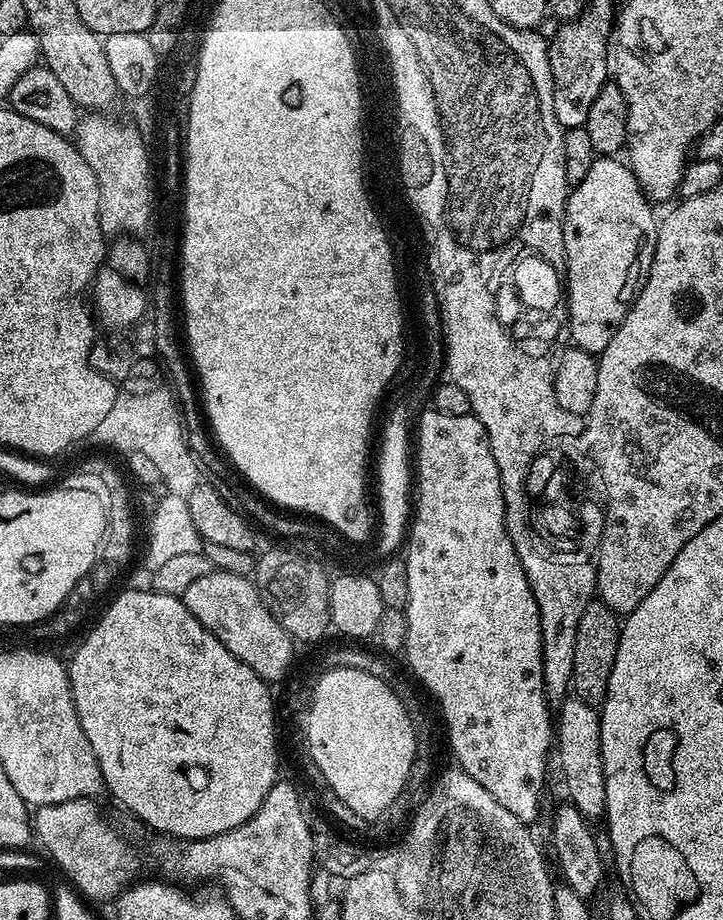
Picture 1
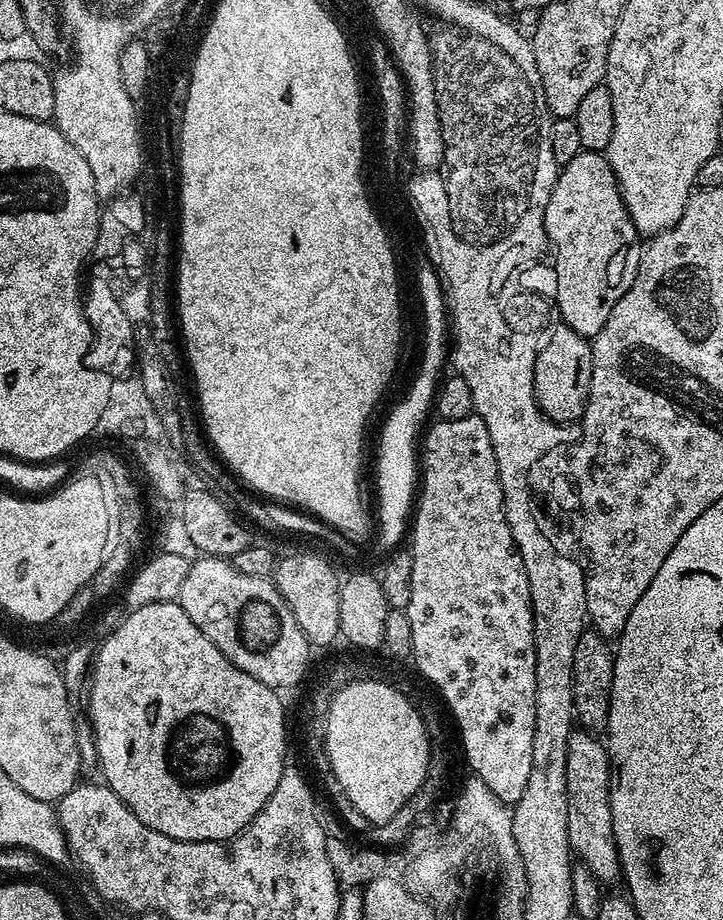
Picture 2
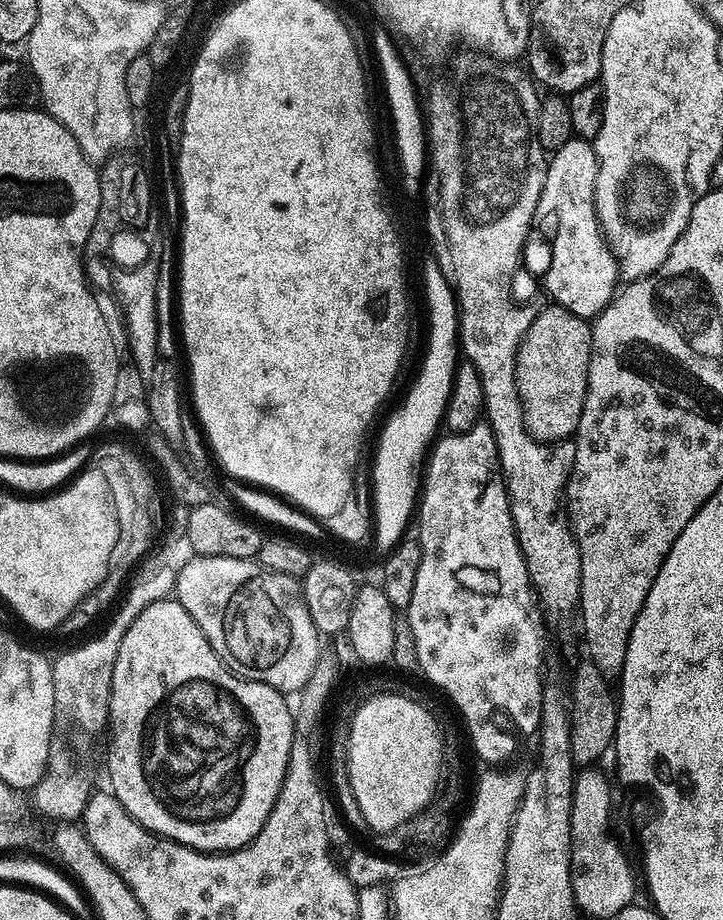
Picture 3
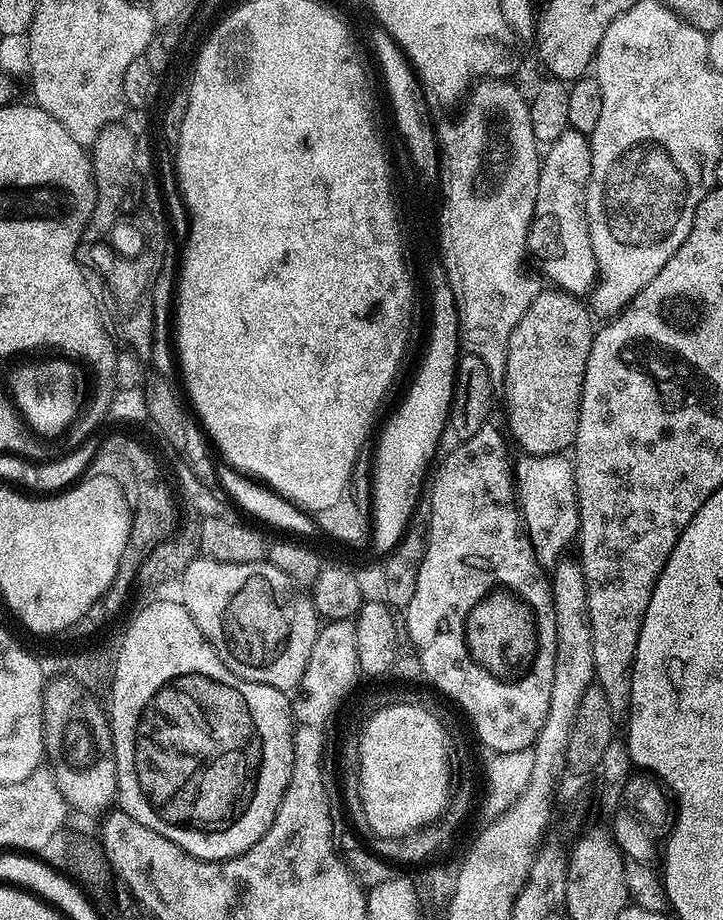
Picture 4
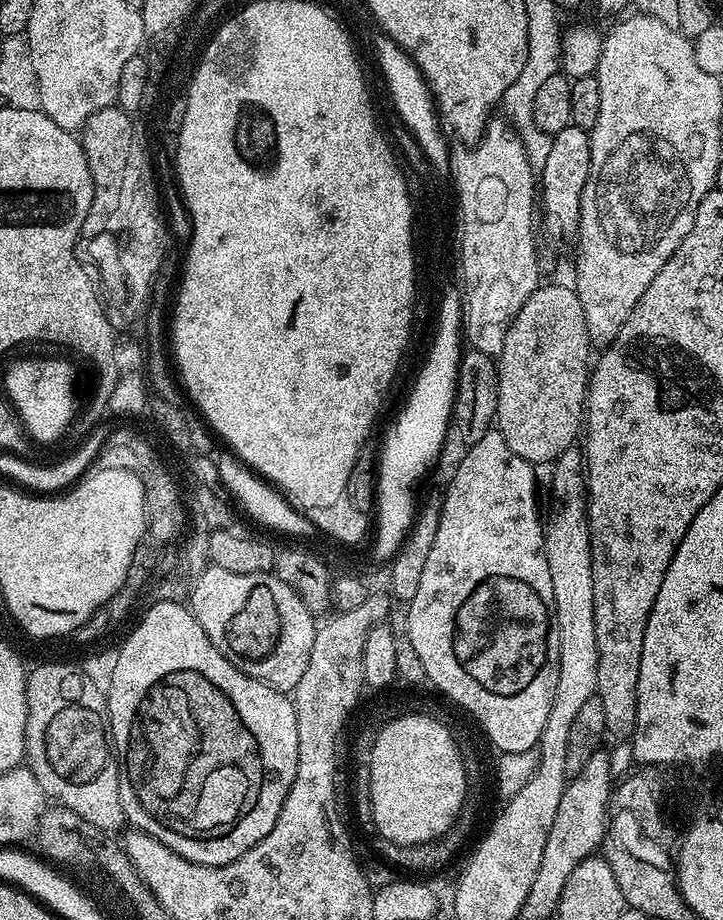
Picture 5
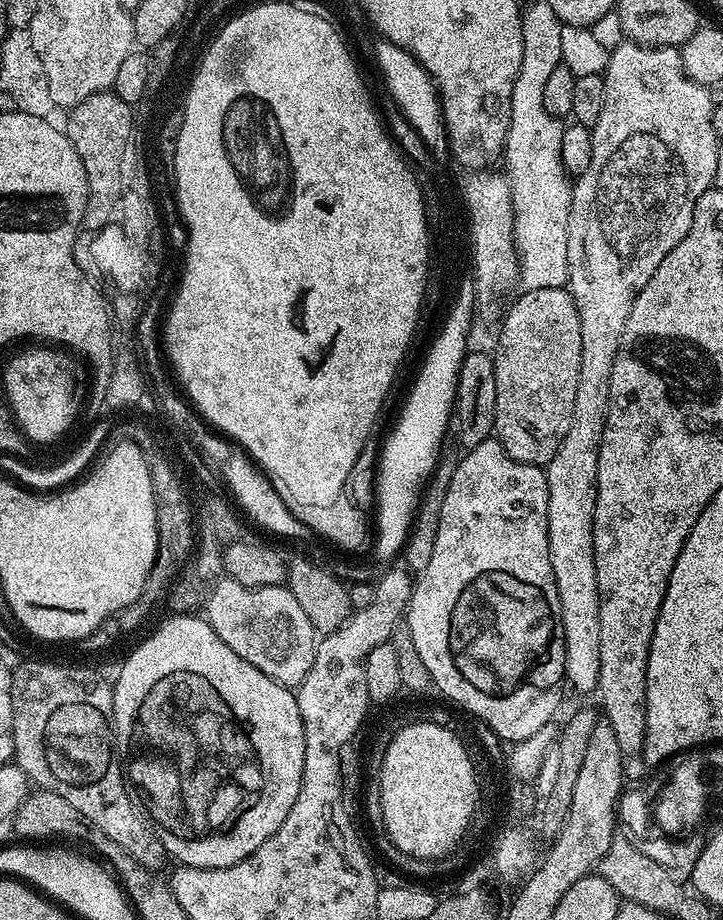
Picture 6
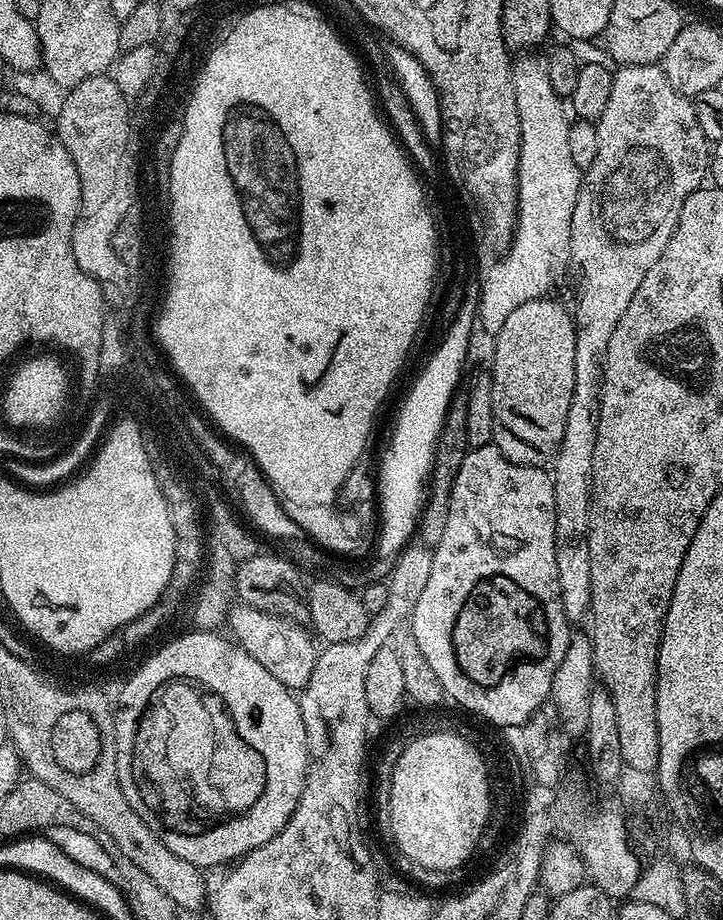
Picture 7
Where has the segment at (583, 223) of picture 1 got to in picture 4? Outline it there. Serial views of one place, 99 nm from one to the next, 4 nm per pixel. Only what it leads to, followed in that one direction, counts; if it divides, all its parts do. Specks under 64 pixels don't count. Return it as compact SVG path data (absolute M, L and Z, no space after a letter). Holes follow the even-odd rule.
M568 128L553 144L547 145L540 162L536 191L535 219L556 220L556 249L544 264L544 272L561 292L580 298L591 293L598 279L594 246L590 246L590 230L586 214L586 190L592 165L589 137Z

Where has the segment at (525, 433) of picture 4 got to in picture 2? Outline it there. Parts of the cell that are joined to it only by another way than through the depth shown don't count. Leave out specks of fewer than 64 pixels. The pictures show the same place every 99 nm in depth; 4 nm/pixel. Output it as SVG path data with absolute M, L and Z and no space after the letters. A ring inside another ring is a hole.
M559 326L540 344L534 366L534 394L540 412L556 424L579 421L586 410L592 377L592 345L589 337Z

